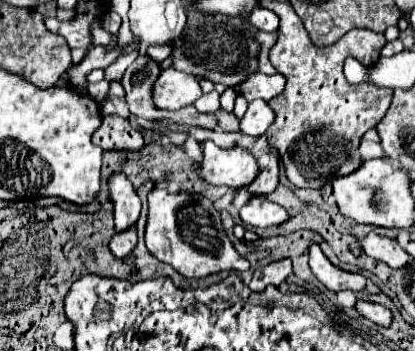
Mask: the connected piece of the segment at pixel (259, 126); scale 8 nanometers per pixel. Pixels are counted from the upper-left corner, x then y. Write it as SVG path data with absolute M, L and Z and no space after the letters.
M253 100L241 118L241 132L247 136L263 136L265 130L273 124L275 114L263 100Z

